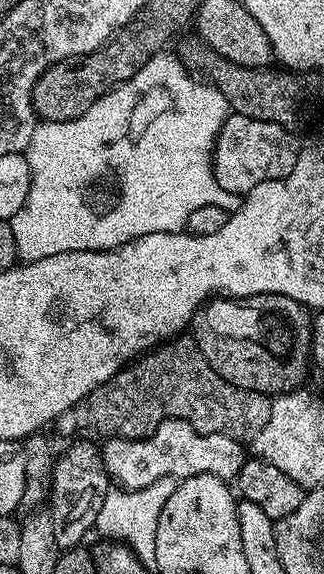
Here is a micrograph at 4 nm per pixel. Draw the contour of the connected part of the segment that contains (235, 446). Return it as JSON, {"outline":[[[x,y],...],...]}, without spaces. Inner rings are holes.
{"outline":[[[163,420],[161,426],[144,440],[107,438],[102,441],[101,455],[108,477],[120,488],[144,488],[166,476],[178,482],[197,474],[213,474],[228,482],[239,475],[241,466],[248,460],[244,445],[225,434],[198,432],[184,420]]]}

